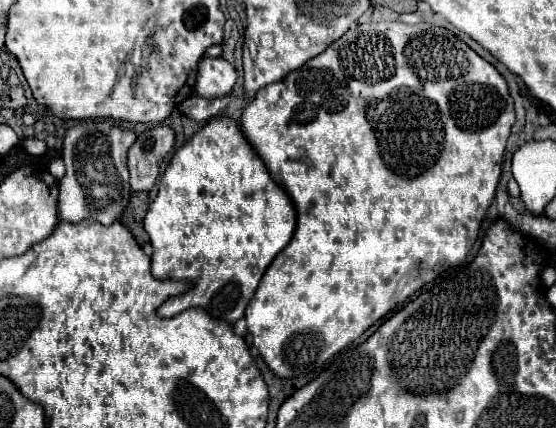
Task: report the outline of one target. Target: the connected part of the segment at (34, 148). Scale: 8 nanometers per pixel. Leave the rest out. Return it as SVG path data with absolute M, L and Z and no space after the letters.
M26 137L22 143L24 143L24 149L26 149L30 155L34 155L34 157L40 157L40 155L46 153L44 141L38 141L38 139L34 139L34 137Z

